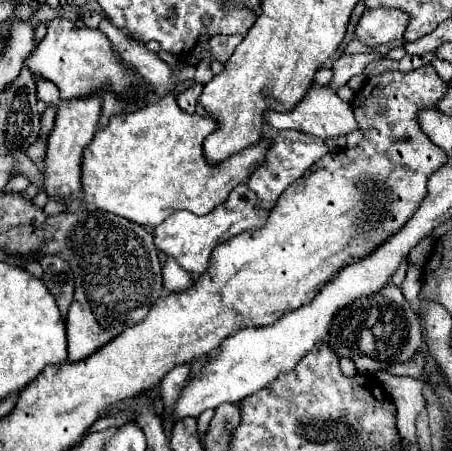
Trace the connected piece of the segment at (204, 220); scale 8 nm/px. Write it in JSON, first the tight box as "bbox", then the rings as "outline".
{"bbox":[153,184,269,276],"outline":[[[241,184],[241,186],[233,188],[233,192],[231,192],[229,200],[225,202],[225,206],[217,206],[209,214],[197,216],[197,214],[187,212],[187,210],[173,212],[165,222],[161,222],[155,228],[153,238],[155,238],[155,246],[161,252],[173,256],[189,274],[199,276],[207,270],[211,252],[219,244],[227,242],[229,238],[233,238],[241,232],[261,228],[267,222],[267,216],[269,216],[269,212],[265,212],[265,208],[257,208],[257,196],[253,196],[251,188],[247,184]]]}

